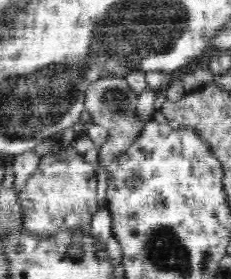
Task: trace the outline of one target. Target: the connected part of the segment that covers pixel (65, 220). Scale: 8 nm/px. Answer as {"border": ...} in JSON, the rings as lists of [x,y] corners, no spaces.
{"border":[[[72,146],[54,148],[41,156],[38,169],[28,178],[24,189],[17,193],[26,214],[26,226],[32,232],[49,234],[60,226],[74,231],[86,223],[90,225],[99,203],[96,198],[96,170],[97,167],[85,162],[84,154],[78,153]]]}

